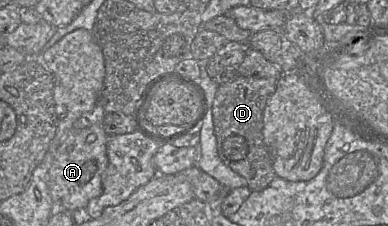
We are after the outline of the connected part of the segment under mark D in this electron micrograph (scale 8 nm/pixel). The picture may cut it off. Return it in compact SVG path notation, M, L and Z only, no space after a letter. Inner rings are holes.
M238 75L220 84L213 101L212 114L217 152L223 163L244 177L251 191L262 191L277 176L263 139L263 113L268 98L277 84L273 77L244 77Z

